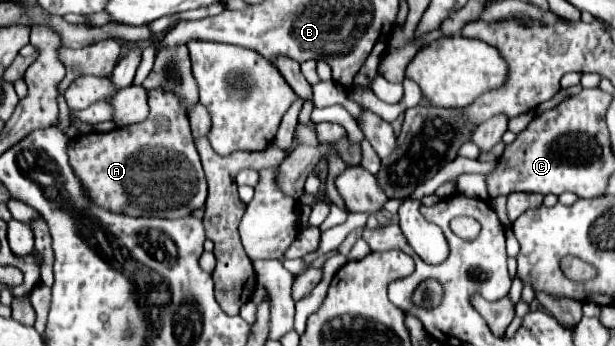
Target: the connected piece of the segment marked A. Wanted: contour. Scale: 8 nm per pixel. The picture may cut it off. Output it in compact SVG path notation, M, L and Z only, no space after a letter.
M164 89L148 91L148 107L150 113L142 123L116 127L108 133L90 131L70 139L68 145L70 167L74 169L74 175L102 199L98 201L102 209L110 209L114 213L126 213L130 217L164 217L164 219L186 217L192 211L200 209L206 201L206 179L200 155L190 135L186 107L176 93L166 93Z

